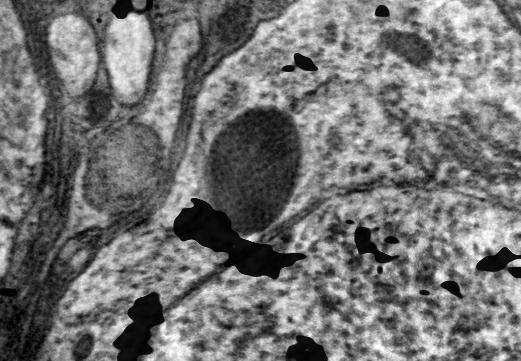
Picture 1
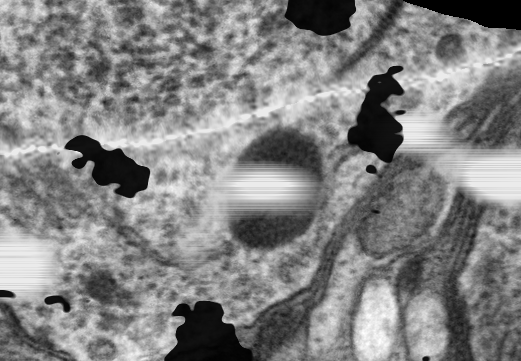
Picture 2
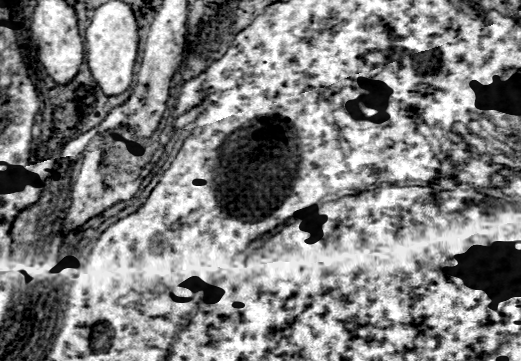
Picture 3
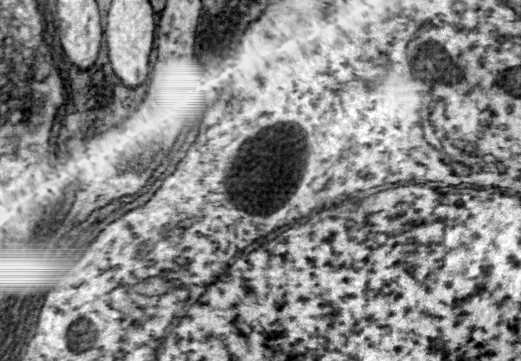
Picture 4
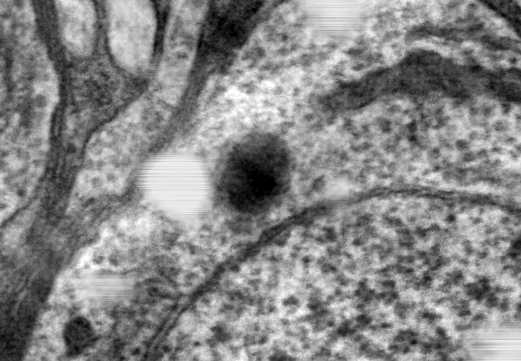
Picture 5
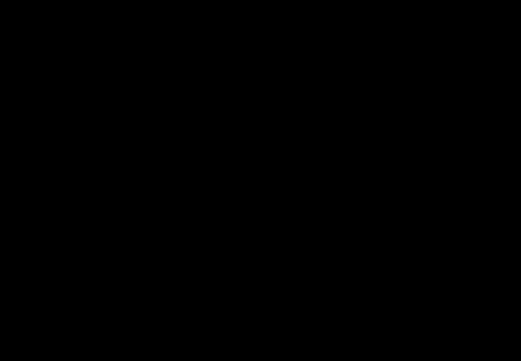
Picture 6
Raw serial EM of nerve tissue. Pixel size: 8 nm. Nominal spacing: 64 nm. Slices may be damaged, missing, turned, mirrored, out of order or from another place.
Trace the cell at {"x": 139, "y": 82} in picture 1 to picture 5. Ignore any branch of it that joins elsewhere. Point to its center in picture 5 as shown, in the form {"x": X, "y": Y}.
{"x": 132, "y": 19}

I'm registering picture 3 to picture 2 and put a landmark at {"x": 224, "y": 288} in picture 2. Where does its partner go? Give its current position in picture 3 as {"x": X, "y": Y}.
{"x": 271, "y": 69}

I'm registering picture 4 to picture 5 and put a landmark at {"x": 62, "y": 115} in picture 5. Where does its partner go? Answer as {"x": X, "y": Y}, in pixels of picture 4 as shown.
{"x": 63, "y": 115}

